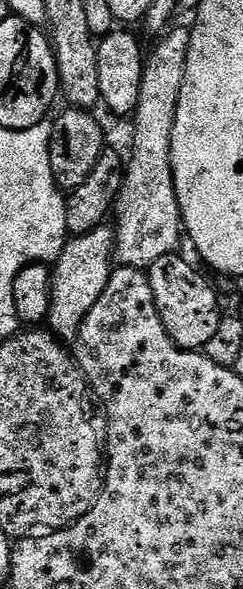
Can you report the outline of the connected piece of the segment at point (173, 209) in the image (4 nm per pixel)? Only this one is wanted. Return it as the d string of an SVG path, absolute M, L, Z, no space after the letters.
M175 28L162 37L155 49L150 49L143 66L141 94L133 113L135 133L131 136L131 160L126 161L123 185L115 199L114 215L123 224L143 224L147 220L147 244L140 252L126 252L127 228L116 223L114 263L120 268L150 270L153 262L178 253L179 235L184 235L183 215L177 202L173 170L171 169L171 143L173 122L177 118L177 102L181 98L181 82L185 82L185 62L189 54L190 31Z

